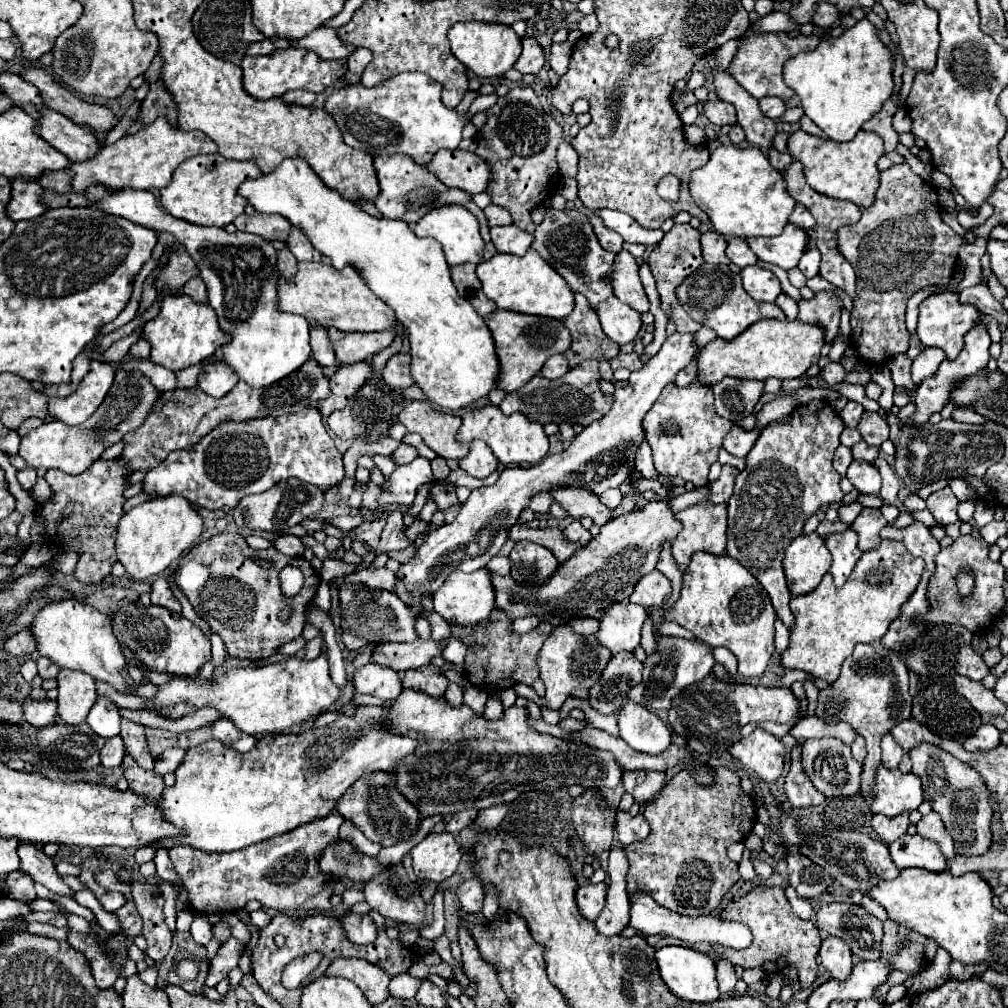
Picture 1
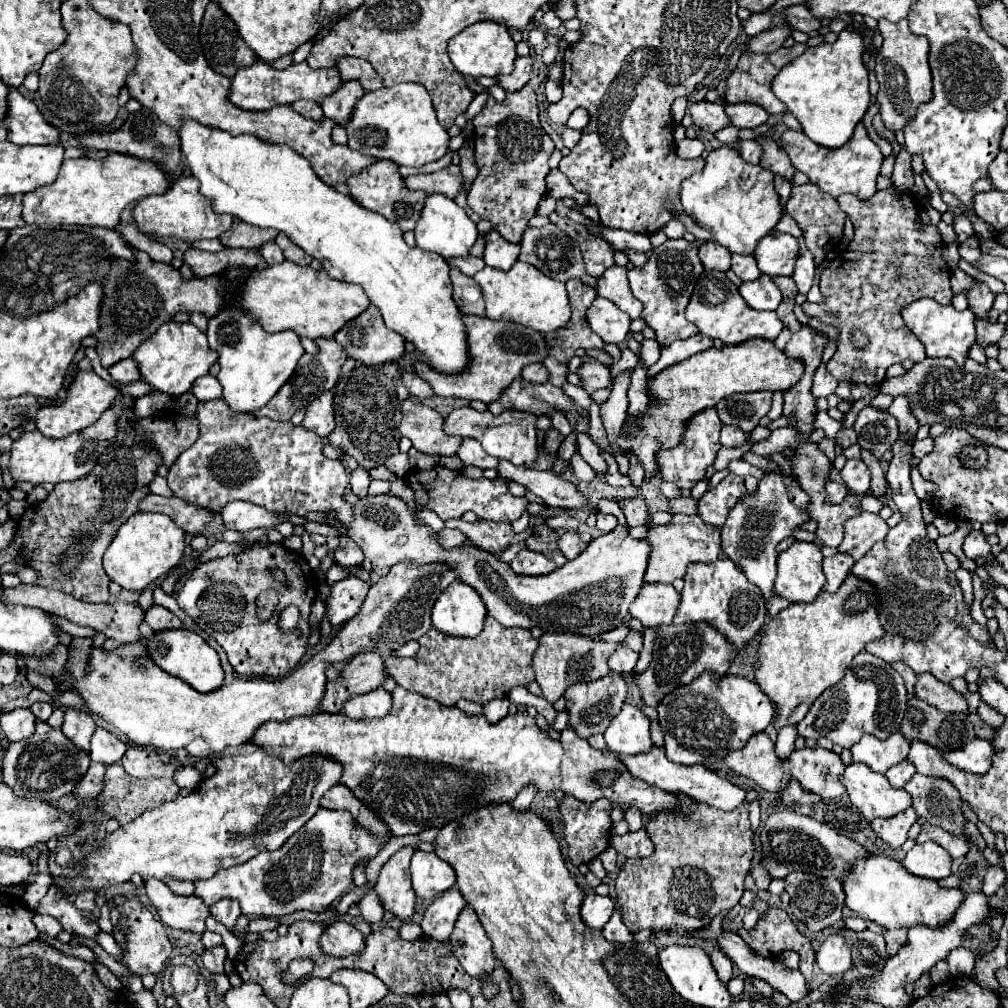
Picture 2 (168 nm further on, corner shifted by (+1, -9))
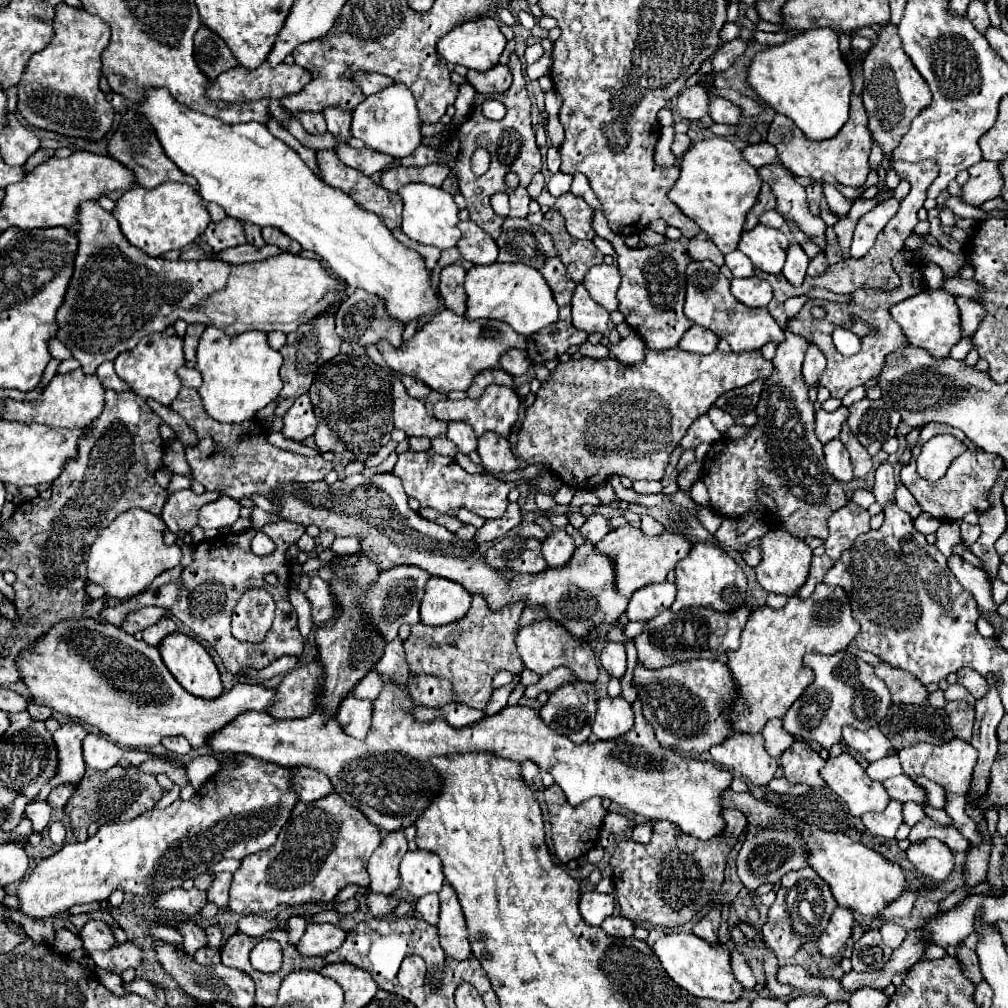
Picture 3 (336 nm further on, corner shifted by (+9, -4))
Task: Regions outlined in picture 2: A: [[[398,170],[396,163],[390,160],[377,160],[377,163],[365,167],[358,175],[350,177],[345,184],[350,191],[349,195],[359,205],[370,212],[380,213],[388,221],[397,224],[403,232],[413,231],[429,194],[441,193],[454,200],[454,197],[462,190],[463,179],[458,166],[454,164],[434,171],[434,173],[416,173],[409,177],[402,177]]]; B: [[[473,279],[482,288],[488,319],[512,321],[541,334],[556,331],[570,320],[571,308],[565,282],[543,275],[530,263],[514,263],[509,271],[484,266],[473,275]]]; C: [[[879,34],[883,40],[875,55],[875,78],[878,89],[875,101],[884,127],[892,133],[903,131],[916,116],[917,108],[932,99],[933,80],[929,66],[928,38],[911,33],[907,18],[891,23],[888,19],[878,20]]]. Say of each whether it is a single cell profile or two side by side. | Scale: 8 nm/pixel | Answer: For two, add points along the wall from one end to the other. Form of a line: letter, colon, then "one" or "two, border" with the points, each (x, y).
A: two, border (403, 177), (402, 183), (407, 188), (411, 190), (419, 189), (429, 193)
B: one
C: one

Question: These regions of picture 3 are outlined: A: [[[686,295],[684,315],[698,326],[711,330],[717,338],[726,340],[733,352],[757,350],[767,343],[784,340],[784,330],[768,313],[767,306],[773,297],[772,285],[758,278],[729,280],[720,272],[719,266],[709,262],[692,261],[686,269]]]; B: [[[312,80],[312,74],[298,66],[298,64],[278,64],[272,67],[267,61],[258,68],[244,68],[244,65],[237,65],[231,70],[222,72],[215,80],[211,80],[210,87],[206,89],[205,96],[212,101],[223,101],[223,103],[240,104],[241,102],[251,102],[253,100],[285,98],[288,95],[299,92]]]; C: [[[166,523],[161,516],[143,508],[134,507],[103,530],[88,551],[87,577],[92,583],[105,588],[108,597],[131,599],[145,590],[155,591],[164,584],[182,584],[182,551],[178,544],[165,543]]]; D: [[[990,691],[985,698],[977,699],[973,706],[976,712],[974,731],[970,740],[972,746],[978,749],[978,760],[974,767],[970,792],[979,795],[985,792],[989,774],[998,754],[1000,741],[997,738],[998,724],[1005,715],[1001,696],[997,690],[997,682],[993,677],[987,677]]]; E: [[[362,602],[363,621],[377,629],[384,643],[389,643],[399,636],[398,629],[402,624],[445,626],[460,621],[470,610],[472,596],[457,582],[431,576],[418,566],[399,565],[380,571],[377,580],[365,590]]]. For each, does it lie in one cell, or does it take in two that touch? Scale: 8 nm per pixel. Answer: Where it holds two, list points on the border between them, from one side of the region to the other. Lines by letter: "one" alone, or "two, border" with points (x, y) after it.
A: two, border (731, 280), (731, 293), (740, 301), (750, 307), (766, 307)
B: one
C: two, border (179, 563), (166, 570), (164, 569), (150, 583), (147, 589)
D: one
E: two, border (431, 576), (425, 584), (425, 590), (421, 597), (419, 606), (420, 622)

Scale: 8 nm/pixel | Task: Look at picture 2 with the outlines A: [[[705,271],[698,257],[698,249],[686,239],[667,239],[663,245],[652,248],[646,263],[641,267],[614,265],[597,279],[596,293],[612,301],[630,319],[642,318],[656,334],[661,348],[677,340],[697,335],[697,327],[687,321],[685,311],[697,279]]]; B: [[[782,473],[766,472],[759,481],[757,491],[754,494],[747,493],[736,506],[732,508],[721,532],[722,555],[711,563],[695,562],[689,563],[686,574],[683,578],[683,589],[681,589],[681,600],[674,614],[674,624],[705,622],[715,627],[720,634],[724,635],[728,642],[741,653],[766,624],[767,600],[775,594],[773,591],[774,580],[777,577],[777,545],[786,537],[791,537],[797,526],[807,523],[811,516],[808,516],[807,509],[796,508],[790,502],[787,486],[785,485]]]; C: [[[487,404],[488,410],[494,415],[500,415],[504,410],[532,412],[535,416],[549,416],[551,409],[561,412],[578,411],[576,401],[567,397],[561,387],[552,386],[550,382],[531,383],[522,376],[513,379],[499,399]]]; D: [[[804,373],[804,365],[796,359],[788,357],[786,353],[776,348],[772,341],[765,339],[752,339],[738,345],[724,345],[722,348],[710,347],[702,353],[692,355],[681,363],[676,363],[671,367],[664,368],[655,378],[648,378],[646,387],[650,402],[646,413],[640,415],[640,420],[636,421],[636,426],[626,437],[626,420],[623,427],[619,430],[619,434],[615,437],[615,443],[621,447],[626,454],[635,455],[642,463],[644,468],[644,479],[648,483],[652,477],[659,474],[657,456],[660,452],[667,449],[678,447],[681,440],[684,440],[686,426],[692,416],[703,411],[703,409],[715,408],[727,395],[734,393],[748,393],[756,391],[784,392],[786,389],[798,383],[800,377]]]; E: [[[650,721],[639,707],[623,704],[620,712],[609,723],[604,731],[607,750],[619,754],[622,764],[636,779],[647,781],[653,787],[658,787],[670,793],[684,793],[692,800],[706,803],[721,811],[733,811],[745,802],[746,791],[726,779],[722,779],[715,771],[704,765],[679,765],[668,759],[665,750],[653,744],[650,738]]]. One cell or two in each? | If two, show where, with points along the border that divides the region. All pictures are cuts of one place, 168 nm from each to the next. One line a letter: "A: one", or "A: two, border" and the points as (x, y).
A: two, border (629, 267), (626, 273), (628, 286), (631, 294), (642, 305), (640, 317)
B: two, border (722, 555), (727, 556), (738, 567), (761, 591), (766, 600)
C: one
D: one
E: two, border (653, 744), (649, 750), (642, 753), (619, 754)

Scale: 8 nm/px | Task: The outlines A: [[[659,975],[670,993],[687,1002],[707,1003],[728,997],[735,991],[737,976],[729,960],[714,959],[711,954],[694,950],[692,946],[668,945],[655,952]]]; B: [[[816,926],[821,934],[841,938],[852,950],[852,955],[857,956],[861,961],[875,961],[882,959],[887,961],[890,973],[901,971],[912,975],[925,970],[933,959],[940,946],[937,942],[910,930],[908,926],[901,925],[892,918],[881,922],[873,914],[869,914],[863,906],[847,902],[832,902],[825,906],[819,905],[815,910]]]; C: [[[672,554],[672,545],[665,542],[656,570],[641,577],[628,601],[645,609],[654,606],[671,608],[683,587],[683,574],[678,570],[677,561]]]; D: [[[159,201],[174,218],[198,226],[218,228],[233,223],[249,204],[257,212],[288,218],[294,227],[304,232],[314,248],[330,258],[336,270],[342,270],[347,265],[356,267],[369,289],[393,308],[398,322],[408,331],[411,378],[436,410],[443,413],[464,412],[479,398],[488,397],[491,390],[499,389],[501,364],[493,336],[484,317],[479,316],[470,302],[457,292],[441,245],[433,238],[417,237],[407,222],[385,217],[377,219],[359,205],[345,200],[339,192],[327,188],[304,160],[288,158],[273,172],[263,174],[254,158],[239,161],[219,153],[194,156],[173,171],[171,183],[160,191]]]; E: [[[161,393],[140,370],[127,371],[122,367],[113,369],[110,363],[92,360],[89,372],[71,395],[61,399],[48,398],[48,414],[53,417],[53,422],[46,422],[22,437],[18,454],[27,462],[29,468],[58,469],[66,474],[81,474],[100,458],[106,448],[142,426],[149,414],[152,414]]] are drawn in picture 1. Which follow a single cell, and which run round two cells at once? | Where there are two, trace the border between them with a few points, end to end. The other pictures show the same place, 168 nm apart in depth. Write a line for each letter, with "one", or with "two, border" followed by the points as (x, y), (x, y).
A: two, border (715, 960), (715, 979), (720, 996)
B: two, border (882, 922), (883, 934), (879, 942), (880, 958)
C: two, border (656, 570), (658, 569), (671, 584), (671, 592), (662, 605)
D: two, border (262, 174), (256, 178), (247, 179), (237, 189), (248, 203)
E: two, border (116, 369), (103, 401), (91, 415), (74, 425), (65, 424), (59, 419), (54, 420)

